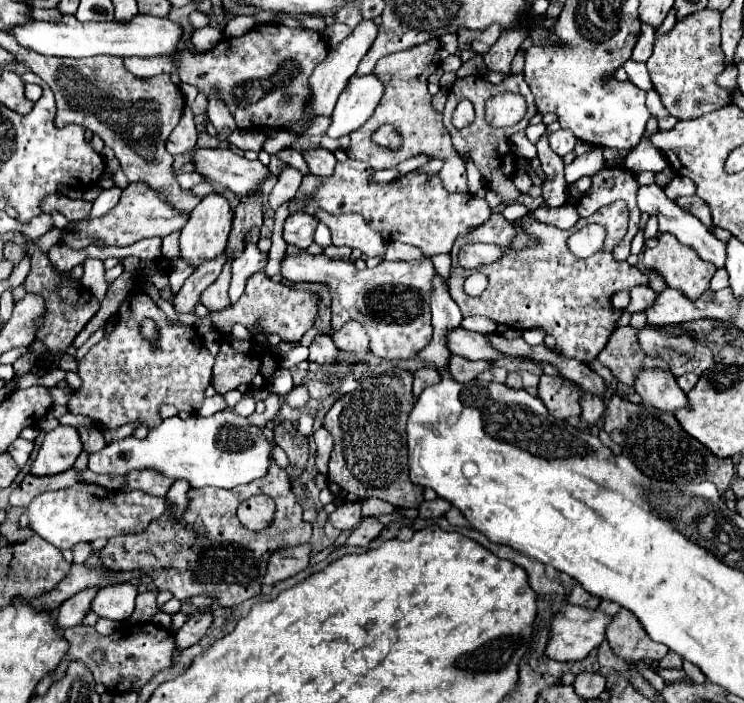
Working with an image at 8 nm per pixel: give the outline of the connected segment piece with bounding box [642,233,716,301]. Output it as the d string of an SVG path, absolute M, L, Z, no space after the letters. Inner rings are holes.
M662 233L660 237L660 243L654 247L654 249L646 249L644 251L644 257L642 257L642 263L648 271L656 271L664 283L668 287L674 287L678 291L682 291L690 301L696 301L710 285L710 279L712 275L716 273L716 267L712 263L706 263L702 261L694 249L690 249L688 245L682 245L674 235L670 233Z

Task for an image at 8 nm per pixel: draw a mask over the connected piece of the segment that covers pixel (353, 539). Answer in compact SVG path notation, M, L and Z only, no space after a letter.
M362 517L362 521L358 523L358 527L350 533L346 545L368 545L374 537L378 537L378 533L382 531L382 523L376 517Z

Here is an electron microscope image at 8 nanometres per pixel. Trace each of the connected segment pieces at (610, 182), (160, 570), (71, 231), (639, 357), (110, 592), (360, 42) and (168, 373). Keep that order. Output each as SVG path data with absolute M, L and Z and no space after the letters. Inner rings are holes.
M612 165L612 167L600 169L592 177L590 189L578 201L578 214L583 218L591 216L601 207L618 199L624 199L628 203L628 211L630 211L628 233L618 243L618 247L614 247L614 257L618 257L620 261L624 261L630 255L630 243L634 235L640 231L640 209L636 205L638 189L640 189L640 183L636 181L632 171L620 165Z
M272 459L268 473L248 485L234 489L190 489L188 507L180 519L172 517L172 505L166 499L166 511L160 519L154 519L142 533L112 537L100 551L100 557L112 571L142 571L158 591L170 591L180 601L204 595L214 599L218 607L234 607L260 595L268 557L274 549L308 543L310 537L312 525L302 519L302 507L292 493L290 477ZM260 493L274 499L276 515L268 529L242 529L236 507L240 501Z
M134 183L122 189L122 197L118 205L112 207L106 215L98 219L70 223L64 229L64 245L72 249L86 249L88 245L98 245L98 243L126 247L146 237L166 237L172 231L180 231L186 225L186 221L188 221L188 215L174 213L174 209L170 209L170 205L166 205L158 197L158 193L154 193L154 189L146 189L146 185L142 183Z
M630 325L628 327L618 327L604 351L600 351L598 359L602 365L606 365L614 377L620 381L620 383L626 383L626 385L634 385L636 381L636 375L644 369L662 369L662 371L668 371L668 365L664 361L658 361L658 359L652 359L652 357L646 357L640 349L638 349L638 343L636 343L636 329L632 329Z
M130 583L106 585L98 591L96 599L92 601L92 611L112 621L124 621L134 613L136 595L138 595L136 585Z
M362 19L362 21L352 29L352 33L350 33L344 41L340 41L336 47L330 49L328 57L318 65L318 69L314 69L314 73L312 73L312 77L310 77L310 85L312 85L312 93L314 93L314 95L312 95L312 111L310 111L312 119L314 119L316 115L328 115L328 117L330 117L330 113L332 113L332 109L334 109L338 97L340 97L340 93L346 89L350 77L356 73L356 67L358 67L360 59L362 59L362 57L368 53L368 49L372 47L376 35L378 35L376 23L370 21L370 19Z
M142 275L120 305L114 329L80 359L78 375L82 387L68 401L70 413L88 415L108 429L118 429L128 423L142 423L148 429L154 429L162 423L162 405L174 405L178 411L196 413L204 401L204 391L210 385L214 357L200 343L196 329L170 321L144 291L144 285L152 285L150 275ZM148 317L160 327L160 341L156 345L150 345L138 333L140 323Z

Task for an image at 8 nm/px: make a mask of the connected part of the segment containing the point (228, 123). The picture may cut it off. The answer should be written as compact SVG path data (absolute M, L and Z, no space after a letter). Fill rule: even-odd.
M212 97L208 101L208 117L212 121L212 125L218 131L218 139L226 141L226 137L236 131L236 123L234 117L230 115L230 111L222 105L222 101L218 101L218 97Z

